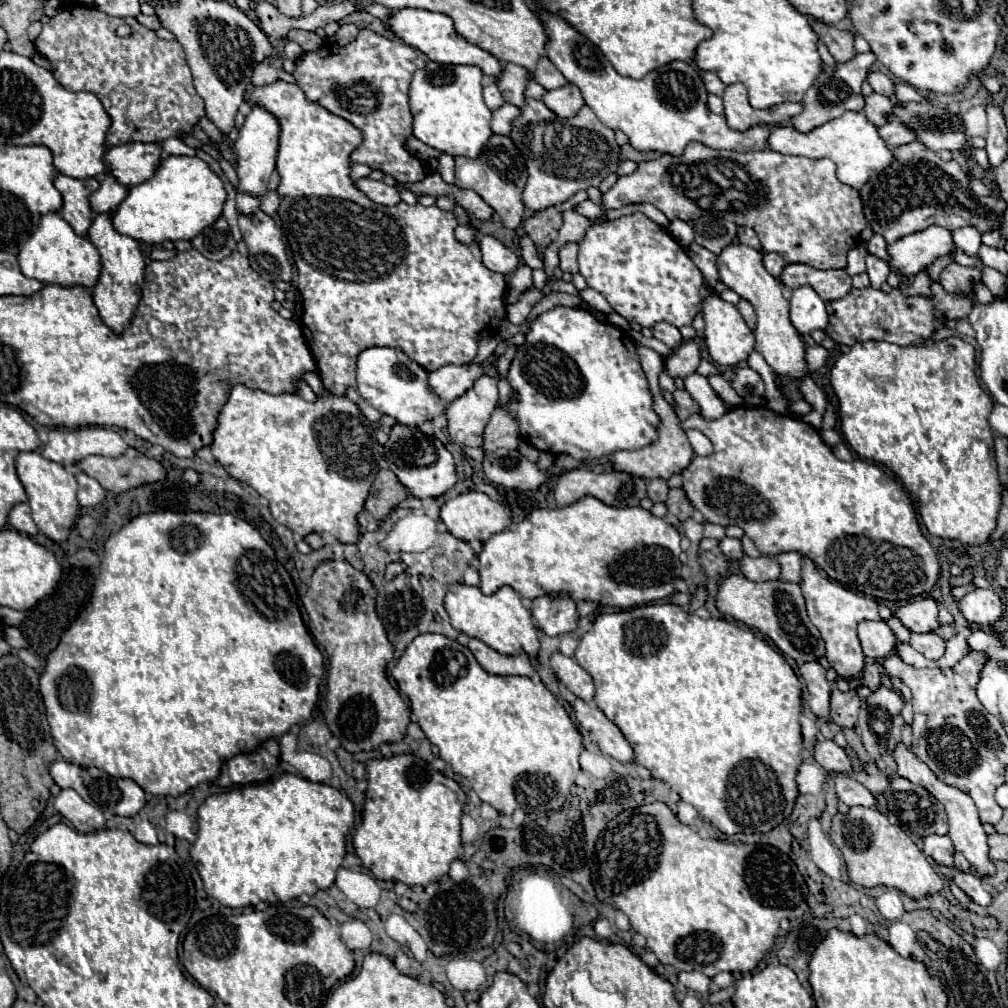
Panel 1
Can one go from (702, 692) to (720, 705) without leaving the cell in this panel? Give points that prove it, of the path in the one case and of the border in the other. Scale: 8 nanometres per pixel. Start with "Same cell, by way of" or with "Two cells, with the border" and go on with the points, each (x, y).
Same cell, by way of (713, 700)

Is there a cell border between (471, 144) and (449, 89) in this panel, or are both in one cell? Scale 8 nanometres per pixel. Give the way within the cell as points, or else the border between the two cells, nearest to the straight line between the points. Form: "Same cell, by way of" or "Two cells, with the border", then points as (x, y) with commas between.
Same cell, by way of (462, 105)

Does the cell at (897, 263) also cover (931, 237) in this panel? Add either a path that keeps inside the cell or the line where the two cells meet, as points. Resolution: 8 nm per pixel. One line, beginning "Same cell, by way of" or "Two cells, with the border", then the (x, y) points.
Same cell, by way of (918, 243)

